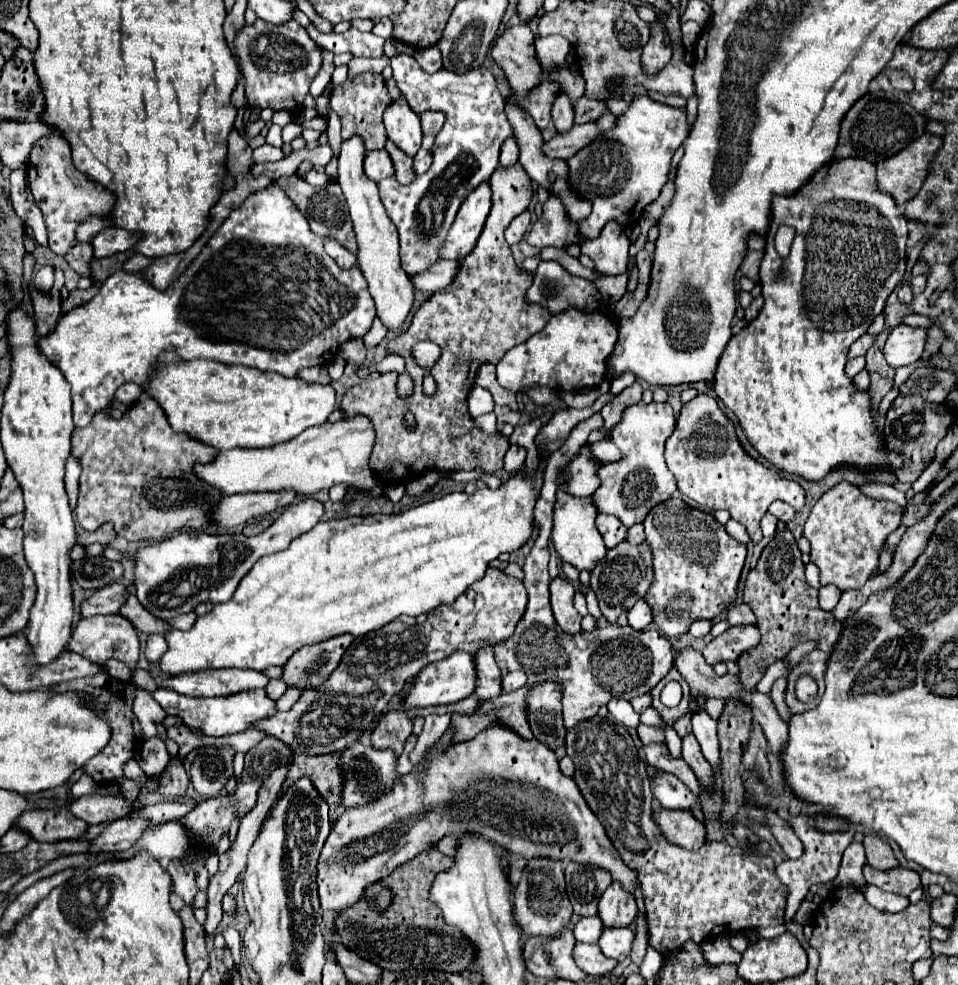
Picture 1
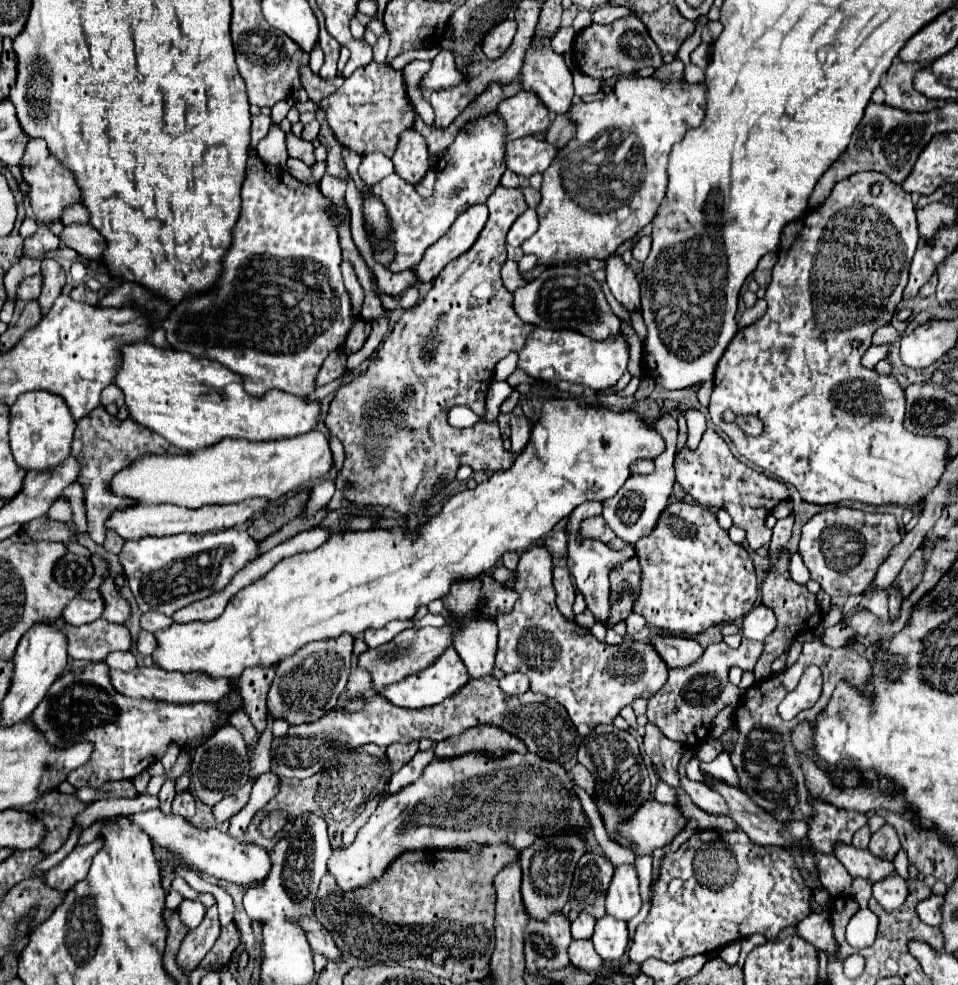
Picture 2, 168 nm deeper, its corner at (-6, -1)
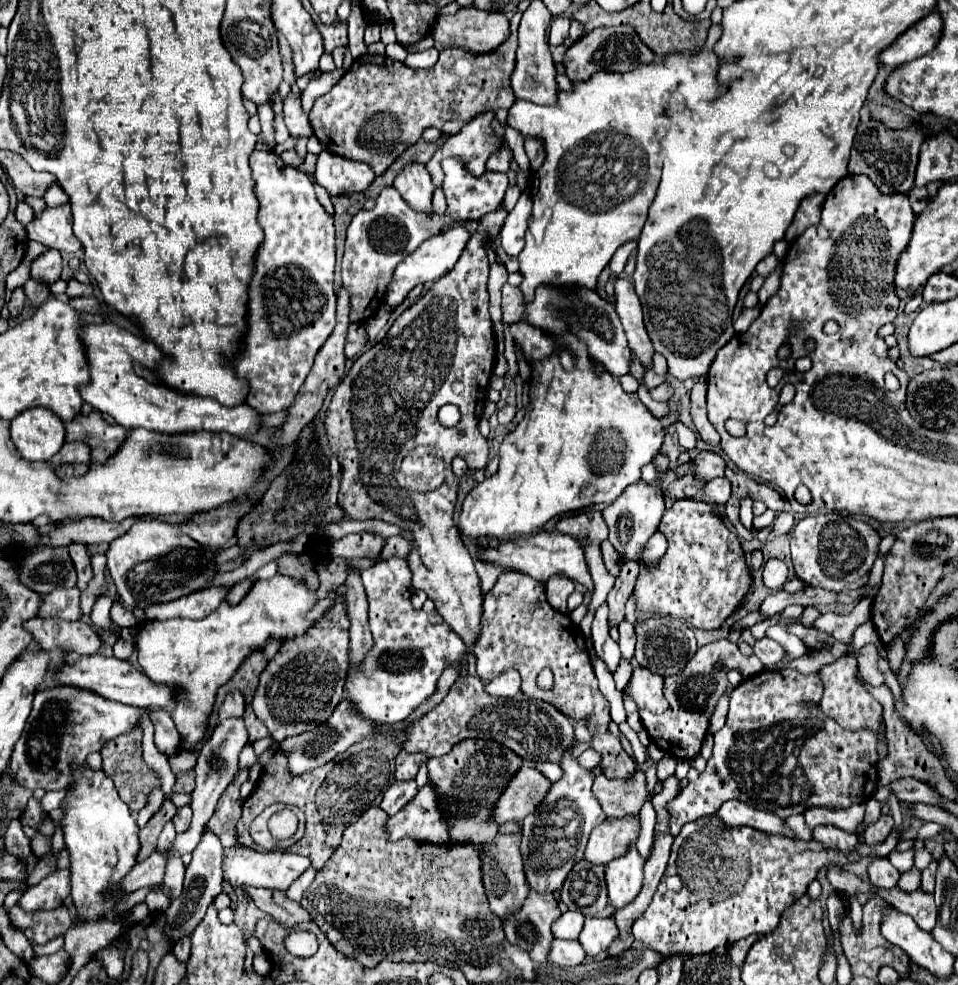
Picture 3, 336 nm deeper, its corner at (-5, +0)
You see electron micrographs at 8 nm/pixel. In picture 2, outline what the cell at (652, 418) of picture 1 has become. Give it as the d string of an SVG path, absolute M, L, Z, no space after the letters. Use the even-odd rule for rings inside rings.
M666 413L652 425L666 441L666 451L654 459L656 471L652 475L634 475L632 479L628 479L628 483L624 483L624 487L620 487L620 491L612 499L602 503L604 505L602 517L606 519L608 527L616 533L616 537L620 537L624 543L636 543L640 537L646 537L652 533L652 529L658 523L660 513L668 505L668 499L670 499L672 487L674 487L674 455L676 455L678 423L670 413Z

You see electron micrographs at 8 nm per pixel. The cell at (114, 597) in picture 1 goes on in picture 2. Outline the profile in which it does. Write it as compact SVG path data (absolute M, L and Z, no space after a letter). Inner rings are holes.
M80 591L62 611L62 619L70 625L84 625L100 619L104 601L98 591Z

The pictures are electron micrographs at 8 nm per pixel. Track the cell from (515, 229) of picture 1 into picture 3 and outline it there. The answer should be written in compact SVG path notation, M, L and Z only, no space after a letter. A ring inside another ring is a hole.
M523 192L501 228L503 250L513 258L523 250L523 234L527 230L529 218L531 218L531 196L529 192Z

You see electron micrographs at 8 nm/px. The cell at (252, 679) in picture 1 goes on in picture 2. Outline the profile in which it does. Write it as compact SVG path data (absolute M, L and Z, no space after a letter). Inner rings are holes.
M136 667L134 671L118 671L118 669L108 669L110 683L112 687L132 699L148 699L148 701L166 701L166 703L216 703L228 695L232 689L232 679L212 679L204 673L168 673L162 671L160 667Z

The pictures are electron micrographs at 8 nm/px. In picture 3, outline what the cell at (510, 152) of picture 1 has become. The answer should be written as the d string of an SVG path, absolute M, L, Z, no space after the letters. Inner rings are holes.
M511 184L511 186L507 188L507 194L505 194L505 200L503 200L503 206L505 206L507 210L511 210L511 208L515 206L515 202L519 200L519 196L521 196L521 188L515 186L515 184Z

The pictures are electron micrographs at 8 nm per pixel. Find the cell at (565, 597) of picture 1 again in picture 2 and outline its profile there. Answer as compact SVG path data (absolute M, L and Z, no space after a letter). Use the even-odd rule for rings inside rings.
M554 567L554 589L556 589L556 605L560 609L560 613L572 621L574 613L572 613L572 603L574 603L574 583L570 577L568 567Z

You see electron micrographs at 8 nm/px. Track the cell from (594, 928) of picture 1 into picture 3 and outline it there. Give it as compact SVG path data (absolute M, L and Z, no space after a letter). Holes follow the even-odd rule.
M565 912L561 918L553 924L553 934L555 938L567 938L567 940L577 940L581 930L583 930L585 916L579 912Z

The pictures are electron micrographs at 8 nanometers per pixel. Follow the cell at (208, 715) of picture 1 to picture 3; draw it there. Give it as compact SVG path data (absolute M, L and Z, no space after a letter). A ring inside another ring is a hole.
M77 686L45 688L35 694L33 710L19 742L15 744L9 772L29 790L39 786L45 790L69 788L73 782L71 764L85 764L85 758L91 752L101 752L105 742L131 732L141 724L143 712L147 710L111 702L93 694L93 690L79 690Z

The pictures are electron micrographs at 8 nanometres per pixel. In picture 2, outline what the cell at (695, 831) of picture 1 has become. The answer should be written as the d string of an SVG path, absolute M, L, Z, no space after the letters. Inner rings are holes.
M646 801L638 811L616 827L618 835L632 841L634 855L652 853L656 847L672 841L672 835L684 827L684 819L676 815L676 807L658 801Z

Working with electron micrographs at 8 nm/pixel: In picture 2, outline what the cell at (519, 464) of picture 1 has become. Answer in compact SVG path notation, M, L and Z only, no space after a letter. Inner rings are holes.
M512 415L510 417L510 441L512 441L512 453L520 453L524 449L524 443L528 441L530 435L530 423L524 415Z

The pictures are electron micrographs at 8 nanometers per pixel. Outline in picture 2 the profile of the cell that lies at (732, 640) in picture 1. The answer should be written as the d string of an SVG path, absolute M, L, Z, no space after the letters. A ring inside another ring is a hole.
M742 639L738 649L730 649L726 643L708 645L702 657L686 669L670 669L666 685L648 699L646 717L652 725L656 725L668 739L682 743L692 749L706 741L712 721L728 705L736 705L742 691L728 681L730 667L738 665L743 671L753 671L756 661L762 653L762 641Z

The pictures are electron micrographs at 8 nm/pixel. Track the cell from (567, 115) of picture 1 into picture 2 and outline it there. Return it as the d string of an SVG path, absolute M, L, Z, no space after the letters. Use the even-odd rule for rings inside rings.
M532 37L530 47L526 49L524 65L522 65L520 75L518 75L518 83L520 83L522 91L534 93L548 107L548 111L554 113L554 115L566 113L568 107L570 107L570 103L572 103L572 97L574 97L572 75L570 75L570 69L566 67L566 63L564 63L564 57L558 55L558 53L554 53L550 45L544 45L536 37Z

